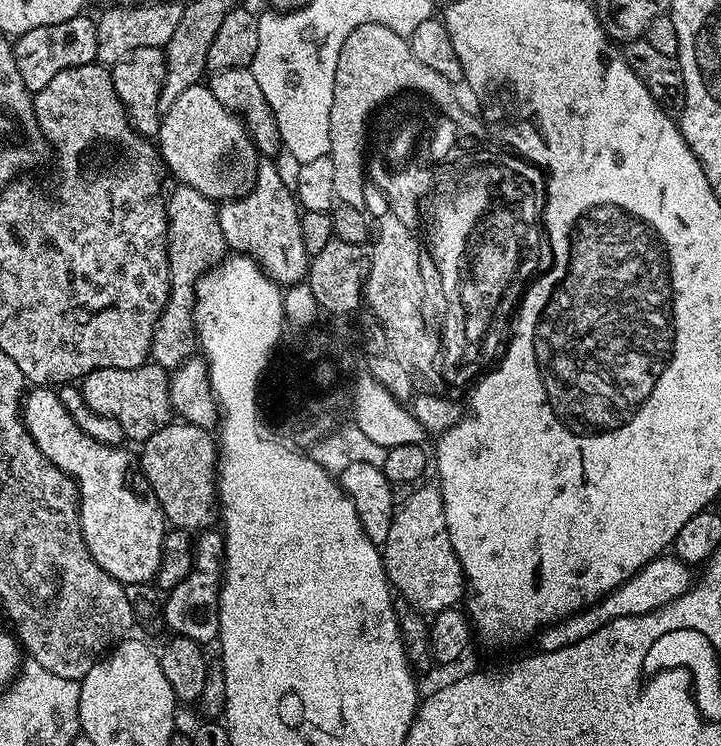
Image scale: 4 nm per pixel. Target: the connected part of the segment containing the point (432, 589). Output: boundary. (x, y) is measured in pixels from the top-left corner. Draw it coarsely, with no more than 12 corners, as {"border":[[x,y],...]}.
{"border":[[435,483],[395,509],[388,583],[421,612],[465,599]]}

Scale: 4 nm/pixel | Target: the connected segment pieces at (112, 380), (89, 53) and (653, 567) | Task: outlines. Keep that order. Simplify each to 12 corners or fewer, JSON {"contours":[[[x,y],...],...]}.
{"contours":[[[88,372],[90,410],[143,442],[170,422],[169,373]],[[81,14],[15,37],[18,74],[35,94],[96,60],[96,20]],[[655,556],[597,604],[540,629],[553,652],[686,594],[693,569]]]}

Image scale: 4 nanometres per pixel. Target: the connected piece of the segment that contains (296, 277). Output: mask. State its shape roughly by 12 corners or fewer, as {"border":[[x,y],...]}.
{"border":[[268,158],[219,205],[222,234],[281,286],[307,277],[302,212]]}

